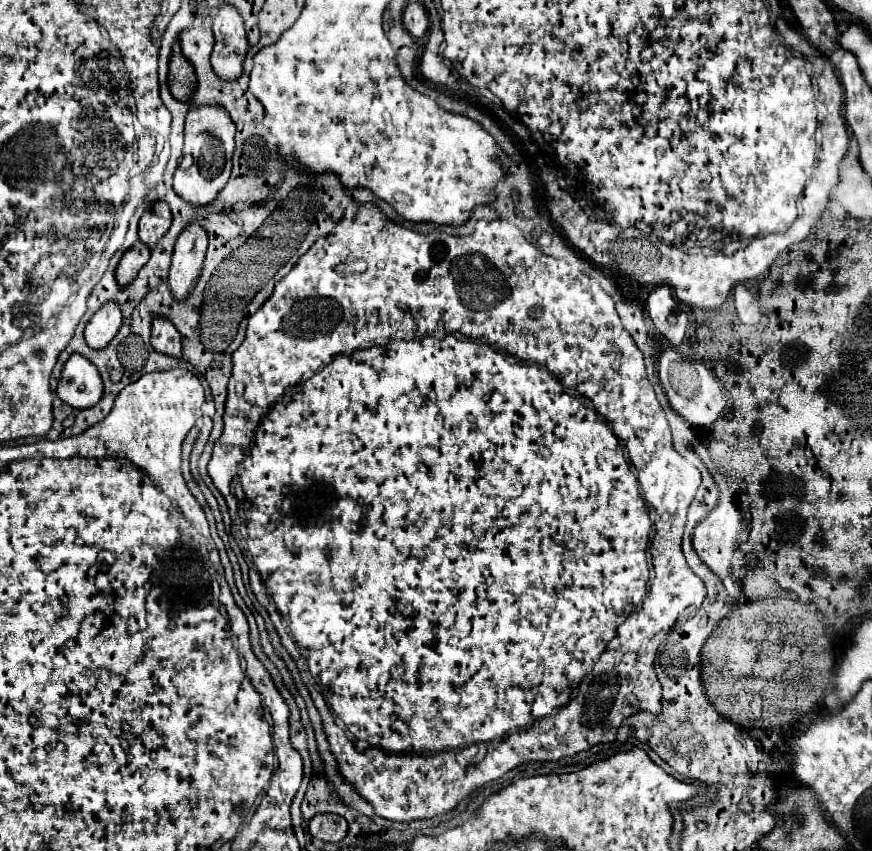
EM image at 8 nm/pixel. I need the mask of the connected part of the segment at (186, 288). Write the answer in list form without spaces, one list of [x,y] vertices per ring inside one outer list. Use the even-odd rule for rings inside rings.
[[[188,224],[188,228],[184,228],[184,232],[178,236],[168,280],[174,298],[186,298],[196,286],[206,256],[206,246],[208,234],[204,232],[204,228],[200,228],[200,224]]]

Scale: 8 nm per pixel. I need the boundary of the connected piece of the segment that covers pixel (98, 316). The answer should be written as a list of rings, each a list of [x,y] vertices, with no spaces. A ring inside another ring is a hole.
[[[112,300],[110,304],[104,304],[86,324],[86,330],[84,330],[86,344],[94,350],[104,348],[104,344],[108,344],[116,336],[120,326],[122,326],[122,310]]]

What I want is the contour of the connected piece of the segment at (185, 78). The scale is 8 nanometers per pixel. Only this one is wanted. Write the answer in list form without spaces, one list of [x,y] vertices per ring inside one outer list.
[[[176,40],[172,44],[172,58],[170,58],[170,74],[168,74],[168,86],[176,100],[184,102],[194,94],[196,88],[196,74],[192,64],[182,56],[180,42]]]

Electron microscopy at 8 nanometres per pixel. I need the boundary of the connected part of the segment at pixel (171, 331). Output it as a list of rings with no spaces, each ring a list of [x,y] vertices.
[[[156,316],[152,322],[152,348],[168,356],[176,356],[176,358],[182,356],[180,332],[164,316]]]

